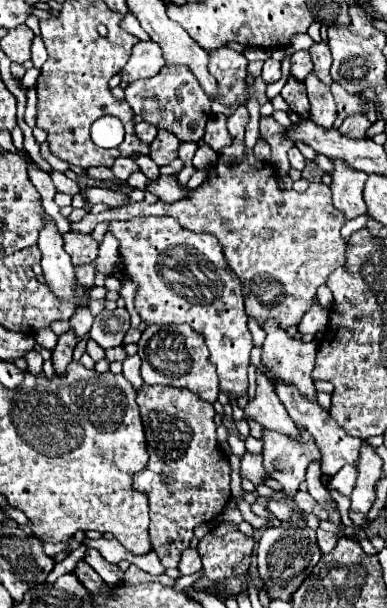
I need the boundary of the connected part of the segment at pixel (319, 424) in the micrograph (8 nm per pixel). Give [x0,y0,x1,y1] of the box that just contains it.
[276,383,362,475]

